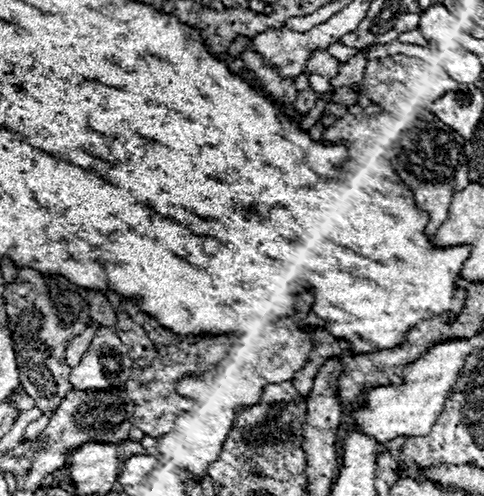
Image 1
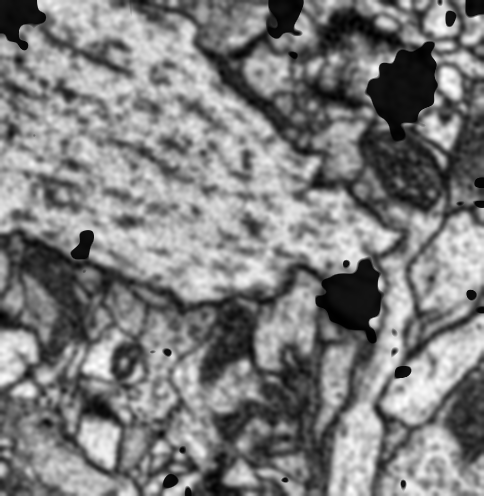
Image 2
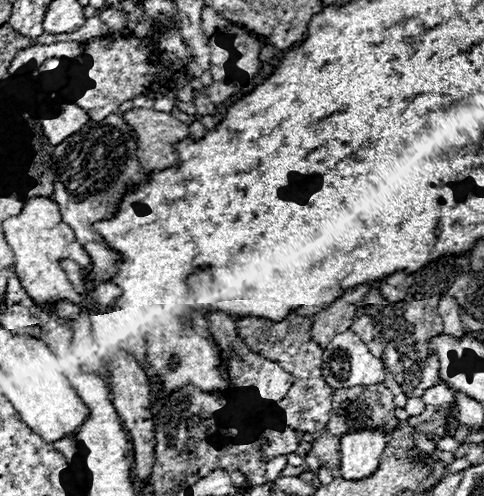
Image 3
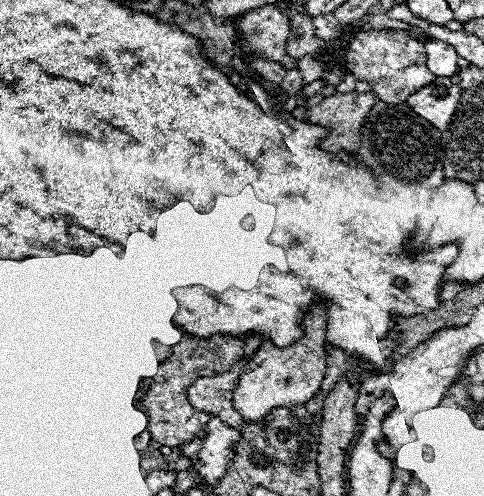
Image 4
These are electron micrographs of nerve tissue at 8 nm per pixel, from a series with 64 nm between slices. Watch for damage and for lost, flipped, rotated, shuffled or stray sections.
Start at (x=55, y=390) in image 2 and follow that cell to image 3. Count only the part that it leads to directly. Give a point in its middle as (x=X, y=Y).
(x=413, y=406)

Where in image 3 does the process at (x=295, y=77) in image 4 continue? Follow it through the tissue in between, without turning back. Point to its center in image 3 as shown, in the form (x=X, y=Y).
(x=204, y=108)

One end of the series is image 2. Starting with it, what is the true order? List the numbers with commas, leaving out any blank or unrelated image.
2, 3, 4, 1

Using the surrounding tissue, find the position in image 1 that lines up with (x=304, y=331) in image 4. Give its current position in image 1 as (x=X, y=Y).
(x=291, y=304)

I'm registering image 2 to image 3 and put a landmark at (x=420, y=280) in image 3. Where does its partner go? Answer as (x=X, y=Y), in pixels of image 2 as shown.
(x=73, y=278)

